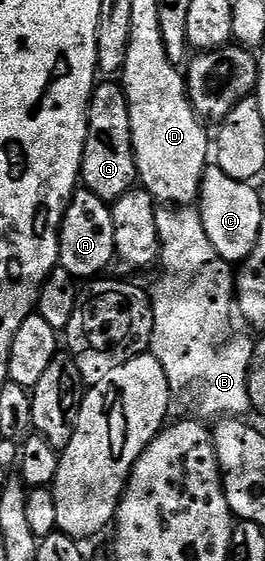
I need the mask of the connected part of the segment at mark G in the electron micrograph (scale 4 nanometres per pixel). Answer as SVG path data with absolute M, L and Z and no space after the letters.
M117 82L98 83L89 100L89 129L83 150L80 183L106 202L118 200L127 190L138 187L137 158L133 154L131 114L125 89Z

